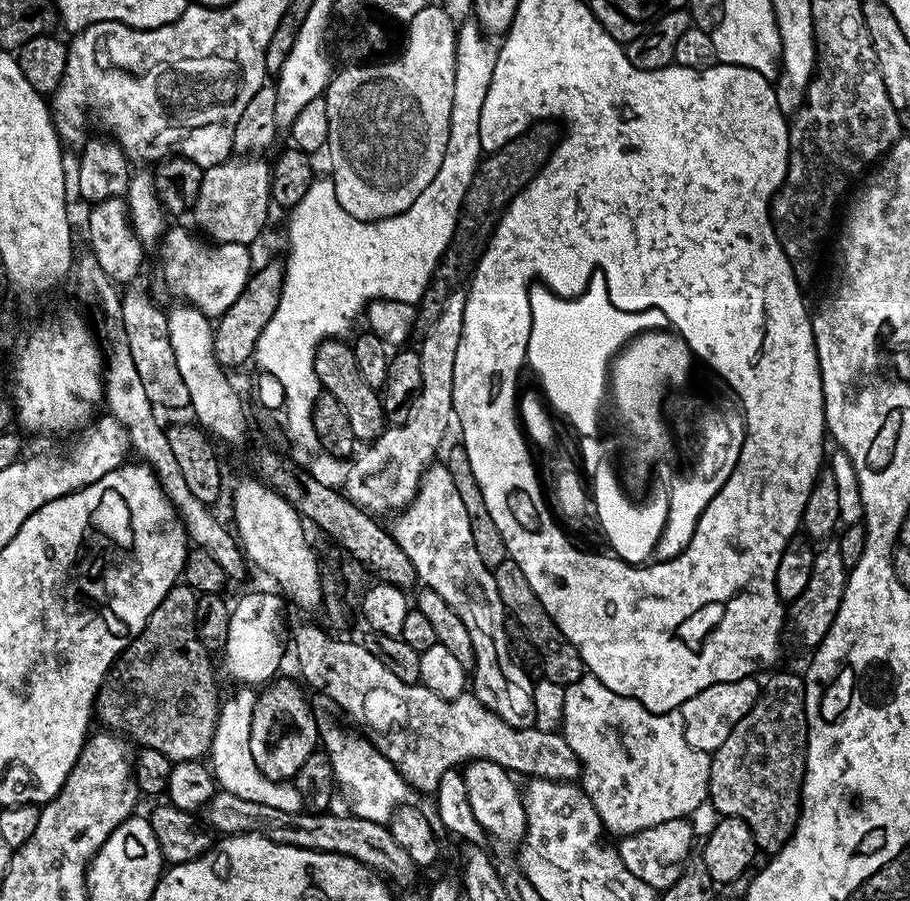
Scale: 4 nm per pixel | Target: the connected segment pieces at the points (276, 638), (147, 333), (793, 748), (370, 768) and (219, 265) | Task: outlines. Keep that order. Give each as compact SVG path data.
M248 592L237 604L231 605L230 634L226 634L222 657L225 670L237 680L237 685L264 686L277 679L279 672L276 671L284 660L284 644L280 635L283 632L285 635L286 620L284 624L285 601L273 592Z
M127 292L123 293L120 301L124 341L130 346L134 366L138 366L142 387L146 389L153 406L159 406L161 409L162 407L187 409L190 405L190 390L186 390L186 382L182 382L182 374L178 374L178 362L174 362L174 350L170 347L165 309L160 309L144 292Z
M780 672L777 676L770 677L768 681L766 679L763 681L762 691L756 700L756 705L748 711L746 718L742 718L742 722L738 722L738 726L734 726L734 730L730 730L730 738L726 738L726 742L722 742L722 746L718 746L718 750L711 753L712 765L710 766L706 795L712 799L712 804L720 811L721 817L733 816L742 822L746 822L746 826L750 826L757 849L764 851L765 848L768 854L778 853L794 834L796 823L800 817L800 791L804 782L804 756L806 753L808 753L808 723L804 709L804 677L800 674L795 676L792 672Z
M315 693L310 700L312 709L317 713L316 725L319 726L323 751L330 758L333 781L341 788L349 813L361 821L389 823L392 814L405 803L415 803L418 794L403 775L376 748L369 739L354 736L334 724L335 704L328 695Z
M171 225L160 240L160 272L172 295L214 320L225 313L242 294L254 270L254 263L249 245L218 244L198 238L180 226Z

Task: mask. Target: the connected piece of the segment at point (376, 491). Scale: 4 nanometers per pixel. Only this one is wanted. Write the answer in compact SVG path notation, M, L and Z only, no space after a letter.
M463 287L449 291L438 318L427 325L428 333L418 345L422 386L414 406L410 406L410 414L402 423L385 427L384 433L371 441L365 447L368 449L360 457L357 455L344 472L344 495L369 514L375 513L375 508L403 509L415 496L428 465L437 459L436 451L448 432L448 423L451 425L454 420L454 358L458 358L458 342L462 342L467 301L468 294Z

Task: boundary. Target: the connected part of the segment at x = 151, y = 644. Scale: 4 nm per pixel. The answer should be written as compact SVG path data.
M177 582L168 591L166 598L162 598L158 610L154 610L154 614L150 614L150 618L146 622L142 634L138 634L138 638L134 638L134 642L130 642L130 646L126 646L126 650L122 650L120 657L112 663L112 668L106 674L106 678L100 687L100 692L96 695L96 706L94 709L95 719L99 723L101 720L104 723L101 725L105 729L117 734L127 734L129 737L132 735L137 740L137 745L140 748L159 750L161 754L166 754L166 758L170 758L174 762L182 760L203 761L209 755L209 752L212 751L212 739L215 738L215 726L219 722L220 705L222 703L222 693L220 694L220 688L216 685L216 672L212 669L213 657L210 655L208 649L202 646L202 642L198 642L198 634L194 626L197 595L197 592L189 584L183 582Z

